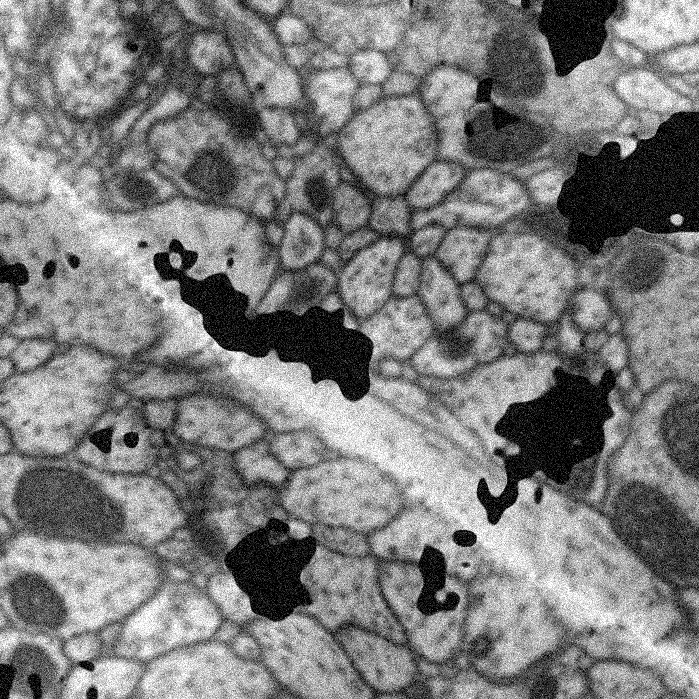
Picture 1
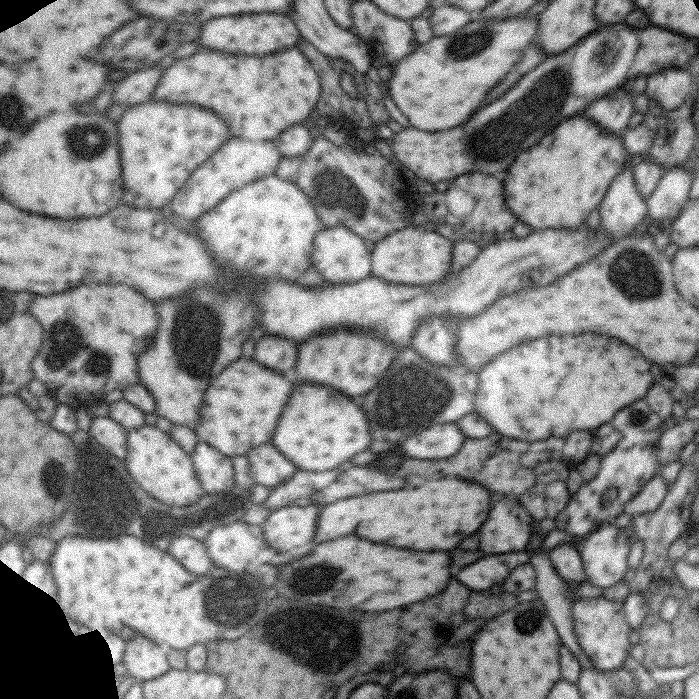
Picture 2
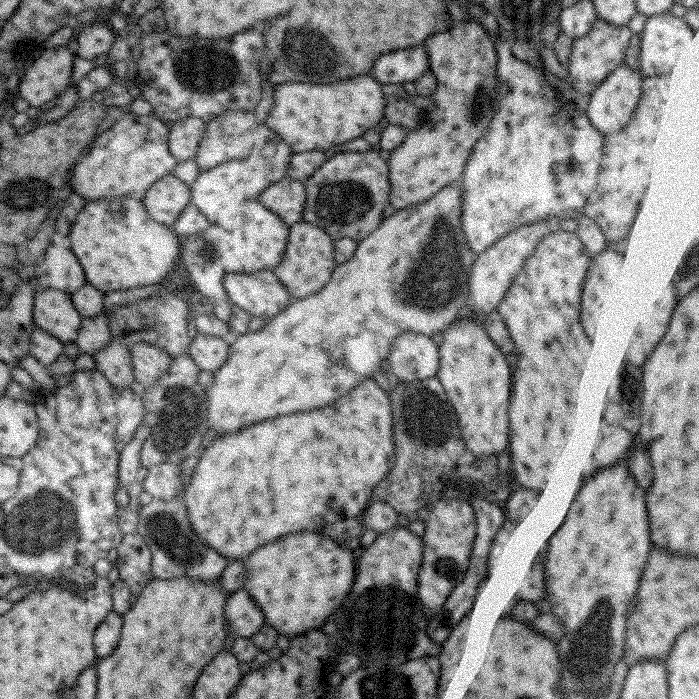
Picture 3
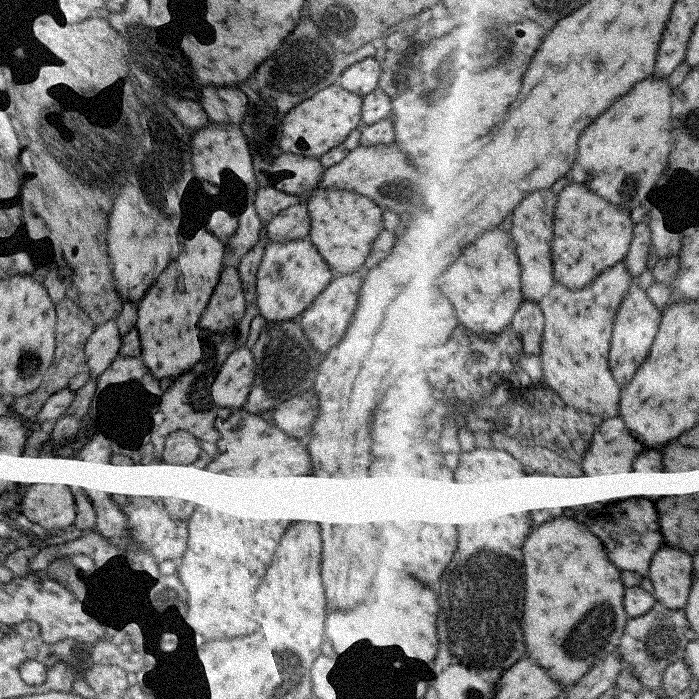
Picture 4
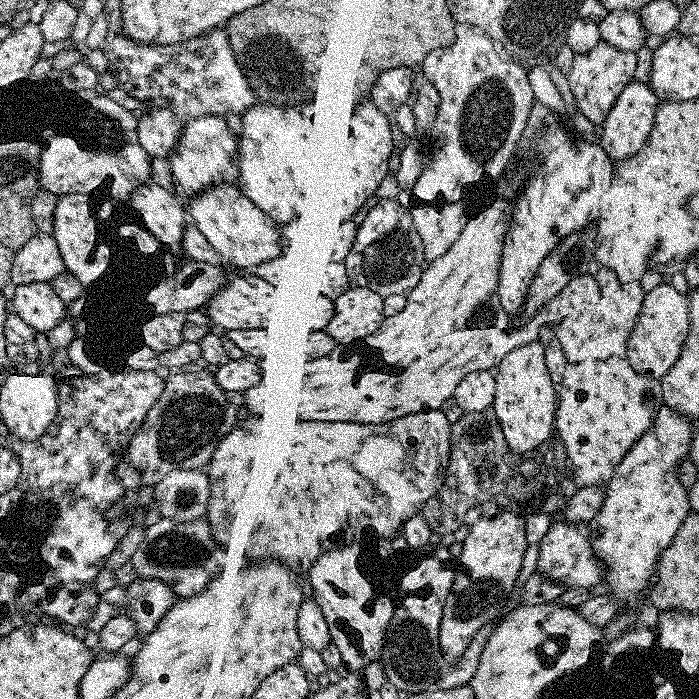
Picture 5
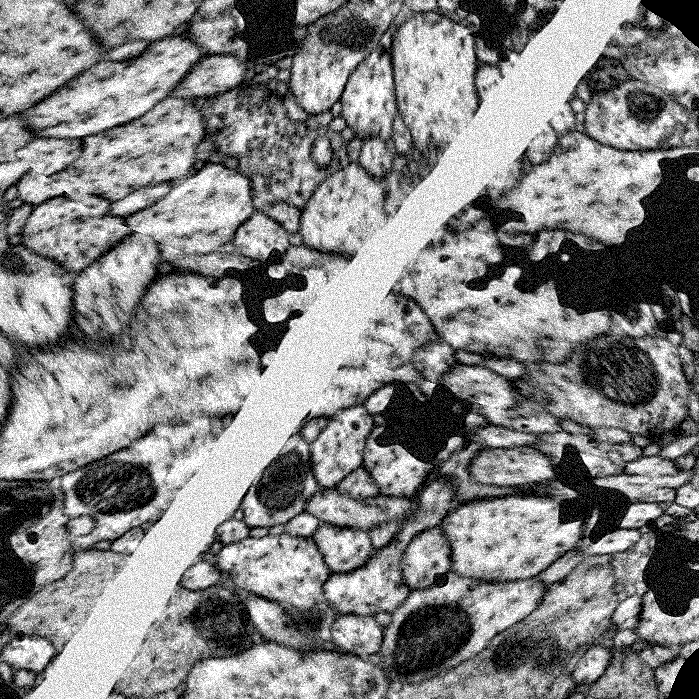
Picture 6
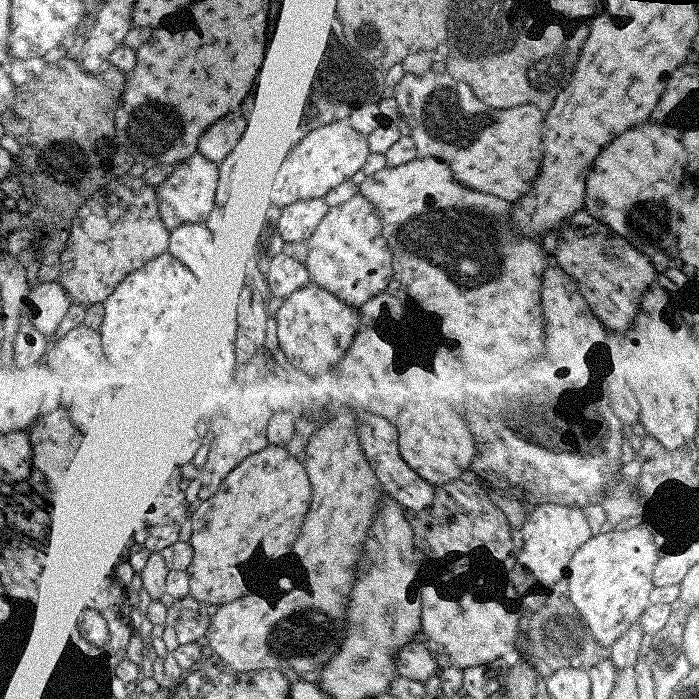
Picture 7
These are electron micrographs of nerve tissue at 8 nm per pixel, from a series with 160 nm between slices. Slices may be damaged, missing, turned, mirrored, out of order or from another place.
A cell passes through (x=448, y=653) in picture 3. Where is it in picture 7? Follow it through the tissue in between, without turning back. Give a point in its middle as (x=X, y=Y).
(x=608, y=578)

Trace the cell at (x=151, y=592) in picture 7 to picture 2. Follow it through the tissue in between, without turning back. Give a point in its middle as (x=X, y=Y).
(x=675, y=439)

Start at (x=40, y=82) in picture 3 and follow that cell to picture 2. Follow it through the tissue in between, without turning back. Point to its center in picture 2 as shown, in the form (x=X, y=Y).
(x=196, y=690)

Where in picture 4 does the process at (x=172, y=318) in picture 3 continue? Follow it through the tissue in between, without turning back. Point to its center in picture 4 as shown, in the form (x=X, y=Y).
(x=225, y=306)

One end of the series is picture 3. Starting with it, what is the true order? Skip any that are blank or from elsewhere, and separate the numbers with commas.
3, 5, 6, 1, 4, 2, 7

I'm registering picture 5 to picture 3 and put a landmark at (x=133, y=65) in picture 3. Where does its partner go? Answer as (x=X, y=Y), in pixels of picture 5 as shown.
(x=91, y=50)

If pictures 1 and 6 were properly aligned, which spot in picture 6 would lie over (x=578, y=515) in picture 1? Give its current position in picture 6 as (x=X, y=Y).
(x=77, y=460)

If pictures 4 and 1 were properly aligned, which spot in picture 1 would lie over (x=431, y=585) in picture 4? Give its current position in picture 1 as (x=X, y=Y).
(x=86, y=457)

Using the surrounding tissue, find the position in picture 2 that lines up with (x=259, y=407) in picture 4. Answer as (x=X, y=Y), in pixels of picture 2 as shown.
(x=456, y=404)

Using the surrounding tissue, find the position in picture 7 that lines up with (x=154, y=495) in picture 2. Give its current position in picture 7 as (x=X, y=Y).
(x=308, y=138)

